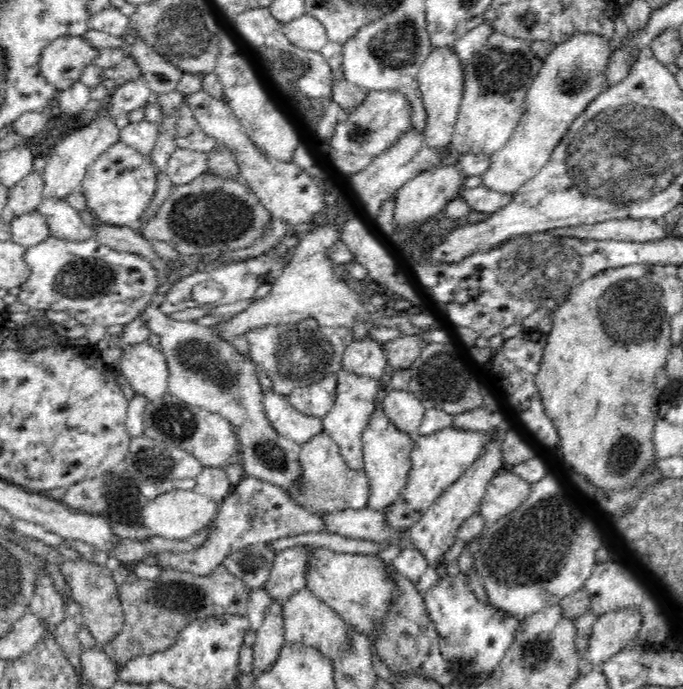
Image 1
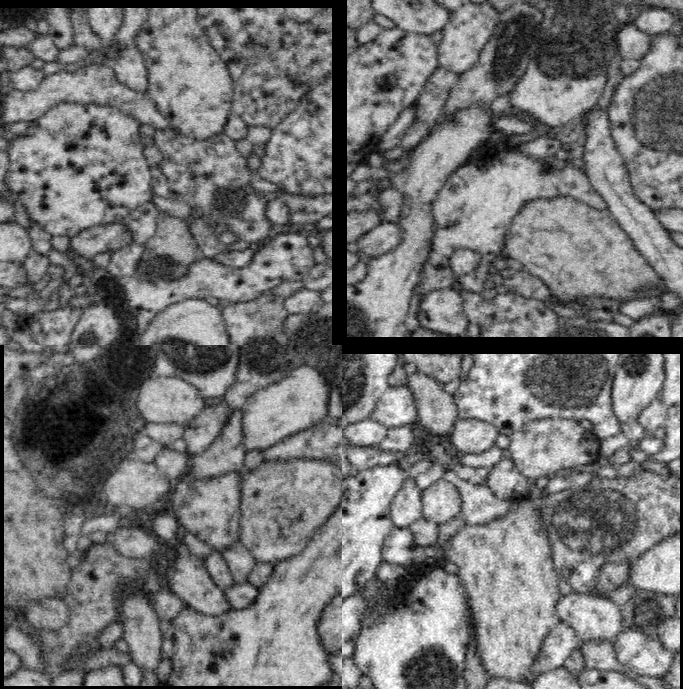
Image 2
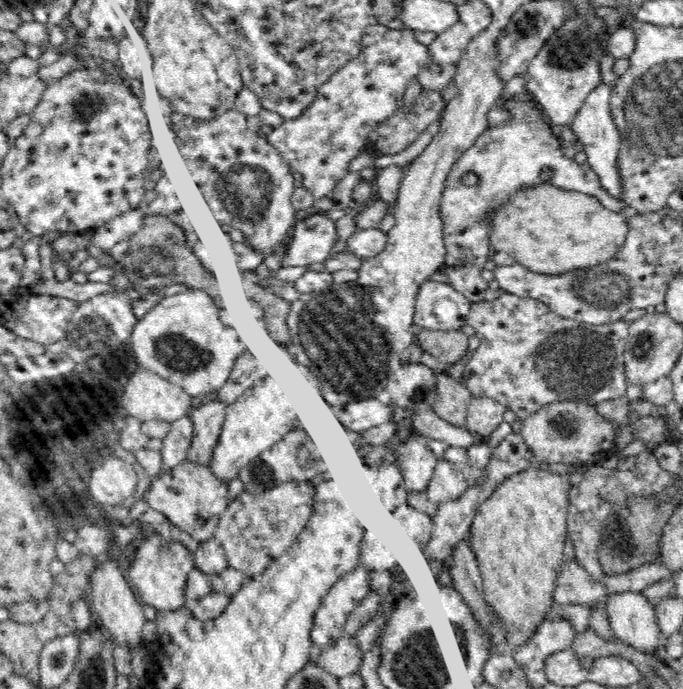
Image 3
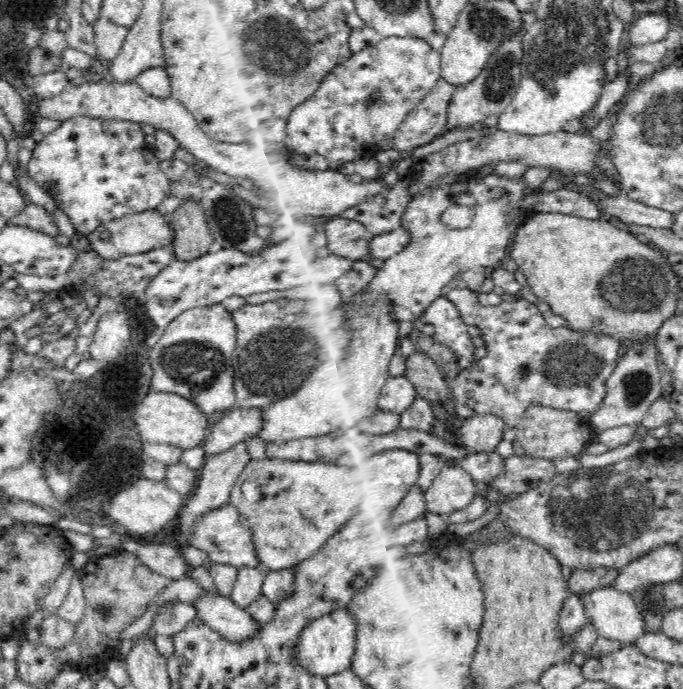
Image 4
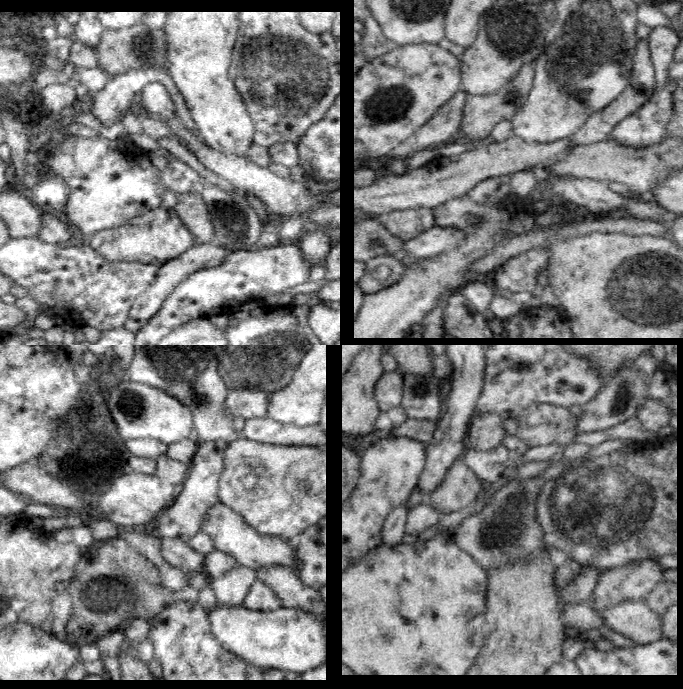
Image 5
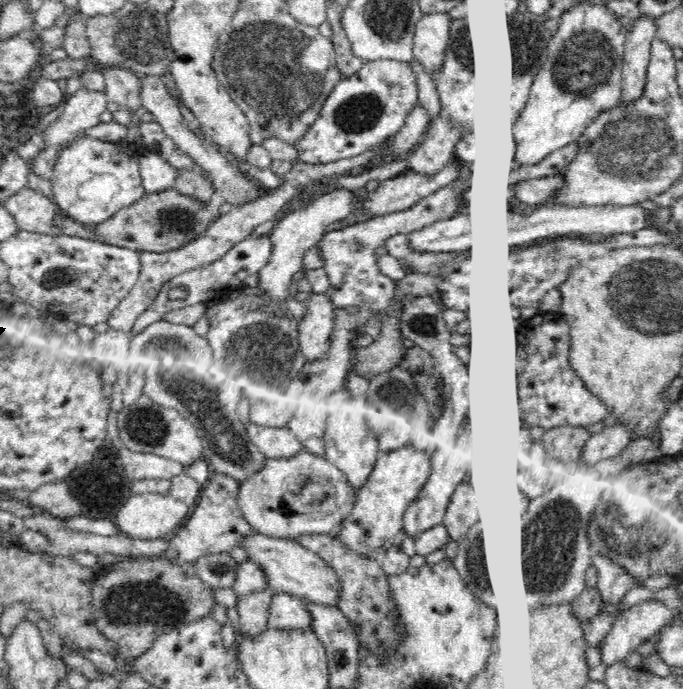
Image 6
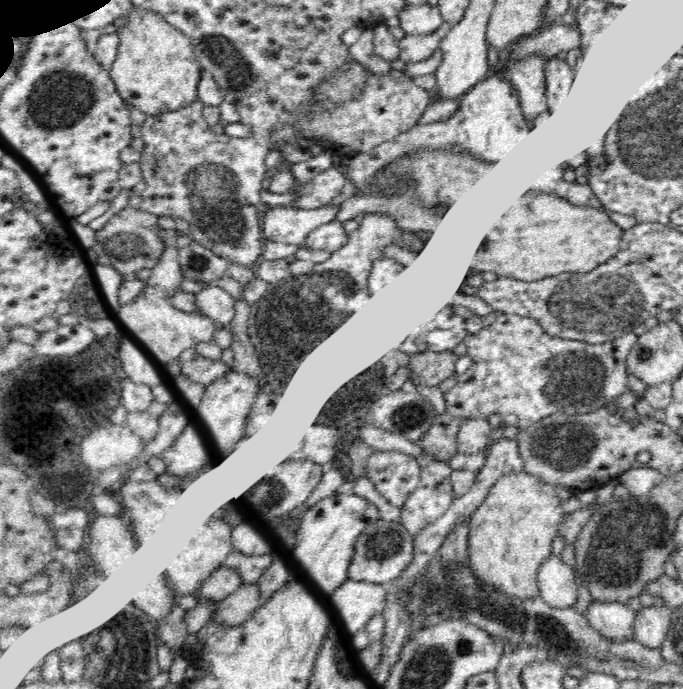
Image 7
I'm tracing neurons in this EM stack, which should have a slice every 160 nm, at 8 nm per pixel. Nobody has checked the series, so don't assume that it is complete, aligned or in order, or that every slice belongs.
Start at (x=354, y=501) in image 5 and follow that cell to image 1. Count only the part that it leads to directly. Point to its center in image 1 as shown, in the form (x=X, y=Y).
(x=439, y=460)

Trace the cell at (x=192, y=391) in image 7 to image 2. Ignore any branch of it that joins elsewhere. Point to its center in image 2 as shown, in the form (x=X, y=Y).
(x=227, y=454)

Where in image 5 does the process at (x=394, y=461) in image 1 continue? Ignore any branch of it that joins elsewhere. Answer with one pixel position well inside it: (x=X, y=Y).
(x=354, y=411)

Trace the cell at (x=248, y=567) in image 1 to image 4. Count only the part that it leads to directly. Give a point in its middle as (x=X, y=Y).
(x=168, y=561)

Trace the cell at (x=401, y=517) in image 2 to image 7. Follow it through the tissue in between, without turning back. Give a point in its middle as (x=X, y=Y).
(x=396, y=476)

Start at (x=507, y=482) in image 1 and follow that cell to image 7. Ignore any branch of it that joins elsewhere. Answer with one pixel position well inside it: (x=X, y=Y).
(x=425, y=506)

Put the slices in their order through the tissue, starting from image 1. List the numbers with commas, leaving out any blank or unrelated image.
1, 6, 5, 4, 2, 3, 7

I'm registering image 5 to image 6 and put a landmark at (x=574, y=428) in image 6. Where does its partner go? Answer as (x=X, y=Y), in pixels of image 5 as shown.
(x=551, y=416)

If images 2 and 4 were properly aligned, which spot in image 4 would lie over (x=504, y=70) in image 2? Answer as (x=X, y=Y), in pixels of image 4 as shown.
(x=497, y=72)

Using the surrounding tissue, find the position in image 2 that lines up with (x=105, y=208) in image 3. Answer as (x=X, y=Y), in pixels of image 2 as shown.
(x=105, y=211)

